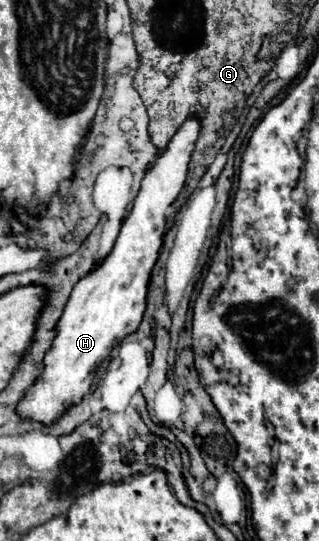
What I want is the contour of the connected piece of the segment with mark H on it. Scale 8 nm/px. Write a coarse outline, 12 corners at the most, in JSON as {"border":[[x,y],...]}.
{"border":[[201,122],[147,170],[111,254],[73,288],[17,404],[45,426],[139,328]]}

